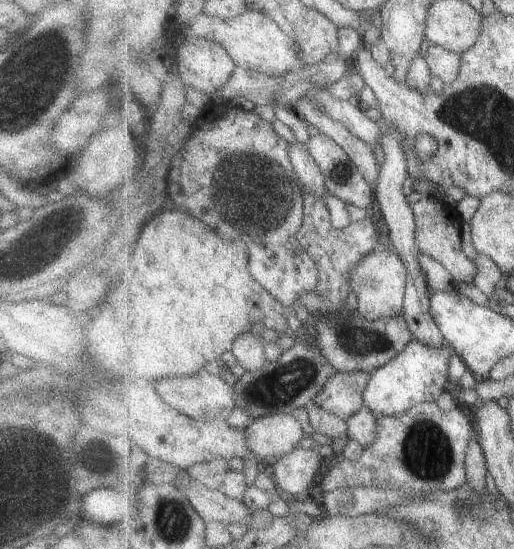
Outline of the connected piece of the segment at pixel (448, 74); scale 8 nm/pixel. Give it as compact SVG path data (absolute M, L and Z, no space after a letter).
M431 44L428 48L426 59L432 74L438 76L444 84L453 84L453 82L457 80L457 76L459 76L461 72L461 53L451 52L449 49L443 48L442 46Z

